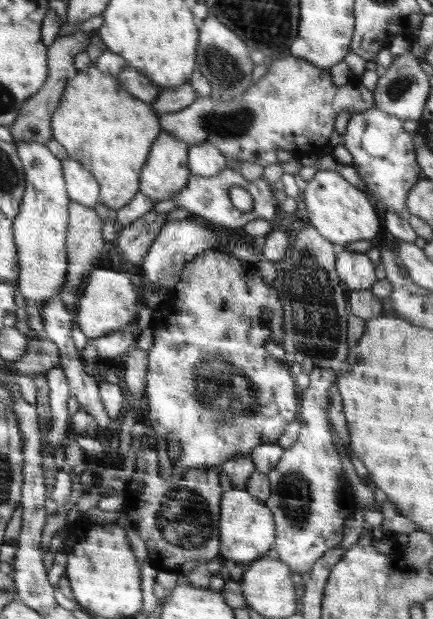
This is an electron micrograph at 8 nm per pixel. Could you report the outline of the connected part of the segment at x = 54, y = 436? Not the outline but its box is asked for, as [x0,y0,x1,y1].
[45,365,70,452]

